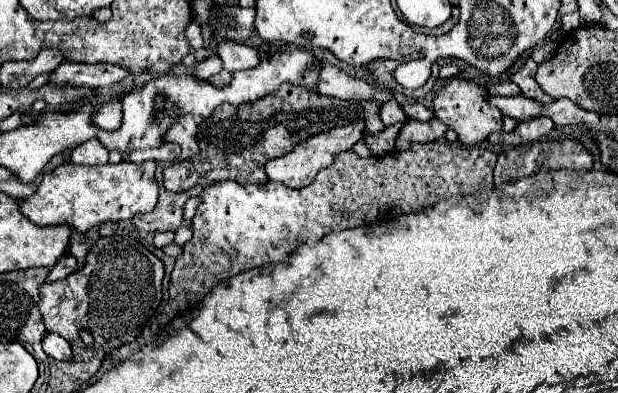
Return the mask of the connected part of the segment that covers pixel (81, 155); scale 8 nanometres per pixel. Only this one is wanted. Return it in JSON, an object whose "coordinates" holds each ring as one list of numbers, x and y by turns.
{"coordinates":[[90,139,72,151,72,161,82,165,108,163,108,149,98,139]]}

